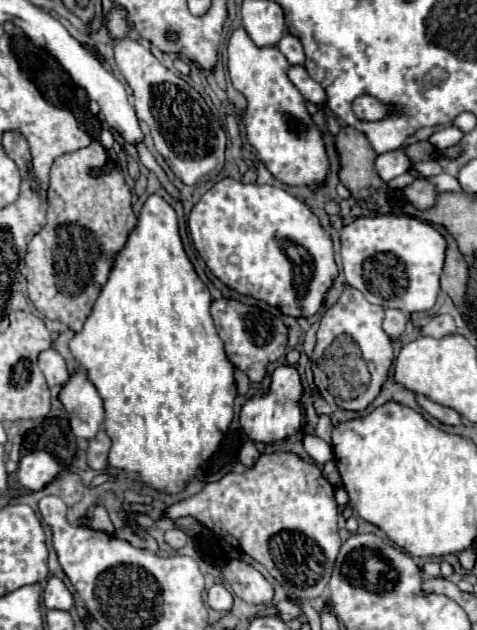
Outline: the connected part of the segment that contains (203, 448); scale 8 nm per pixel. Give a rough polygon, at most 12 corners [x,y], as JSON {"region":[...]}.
{"region":[[150,196],[70,350],[108,466],[182,492],[238,394]]}

